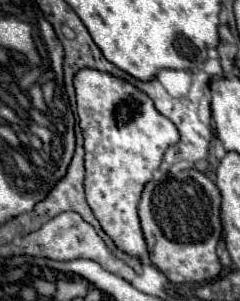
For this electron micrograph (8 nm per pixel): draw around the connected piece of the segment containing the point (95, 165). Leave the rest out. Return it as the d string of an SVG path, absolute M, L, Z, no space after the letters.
M82 69L74 77L74 87L86 149L86 201L102 231L120 251L136 257L140 263L150 263L138 219L138 201L144 185L160 167L166 149L178 143L178 129L154 109L148 95L124 79L96 69Z

